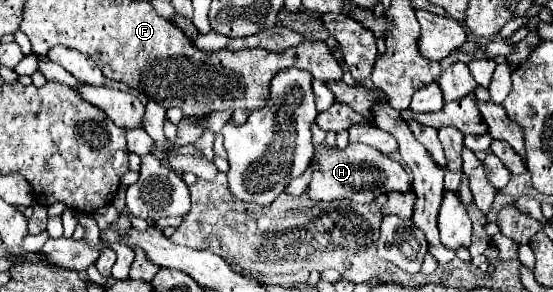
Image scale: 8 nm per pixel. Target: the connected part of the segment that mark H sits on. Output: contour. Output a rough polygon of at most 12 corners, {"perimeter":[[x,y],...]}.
{"perimeter":[[362,143],[314,151],[314,201],[412,191],[404,167]]}

